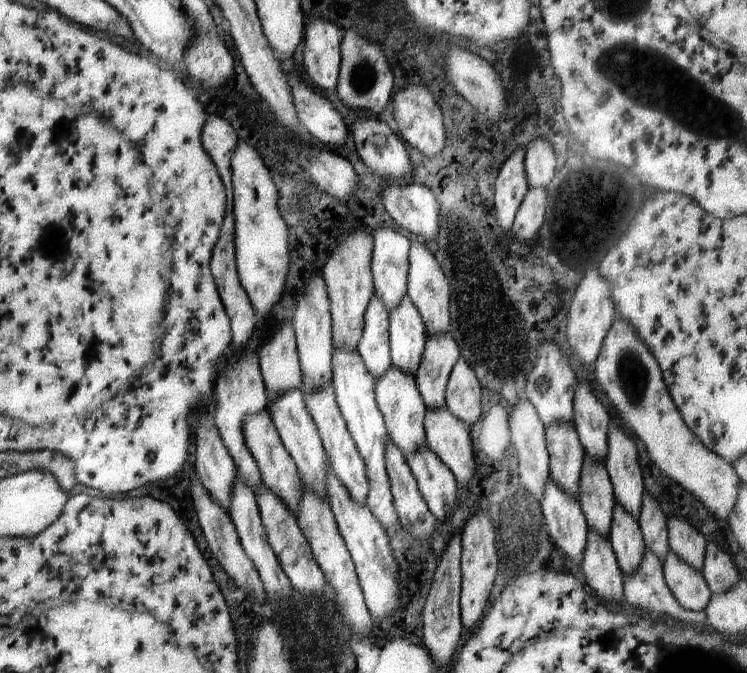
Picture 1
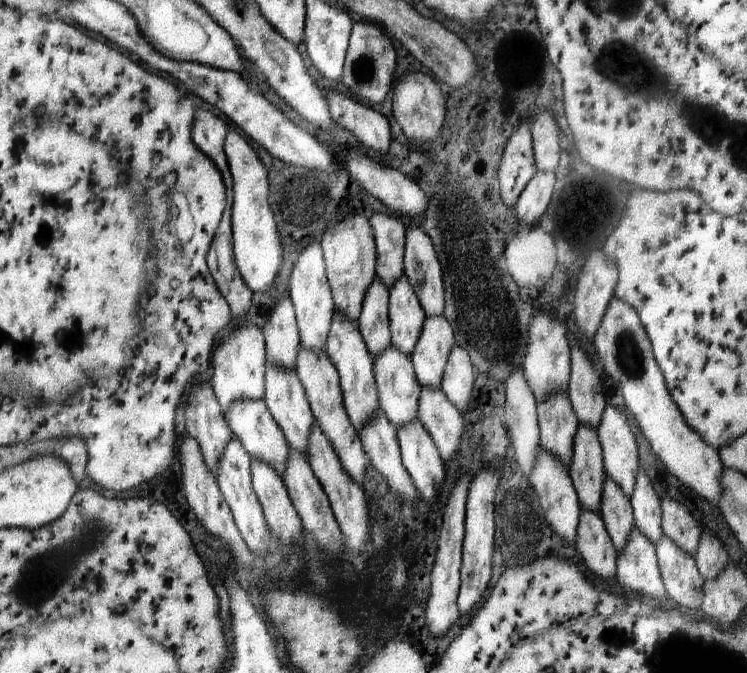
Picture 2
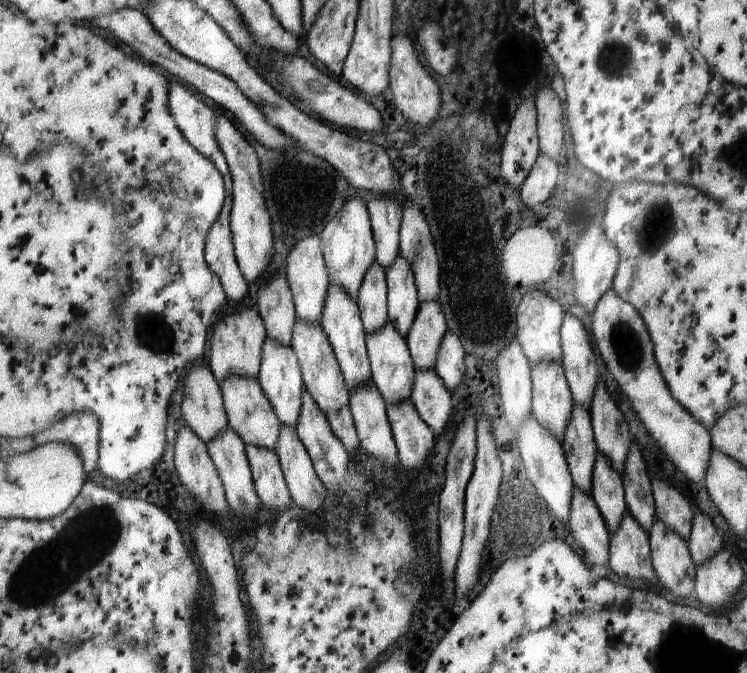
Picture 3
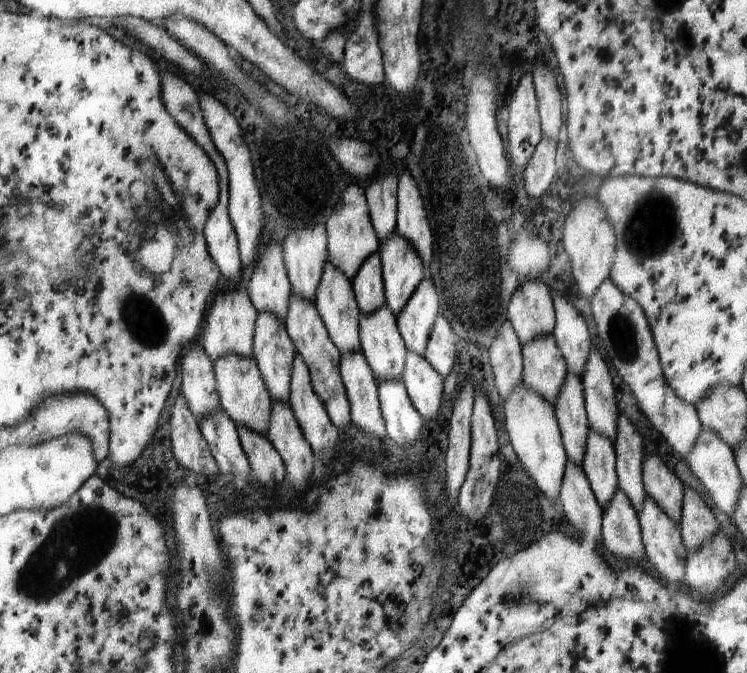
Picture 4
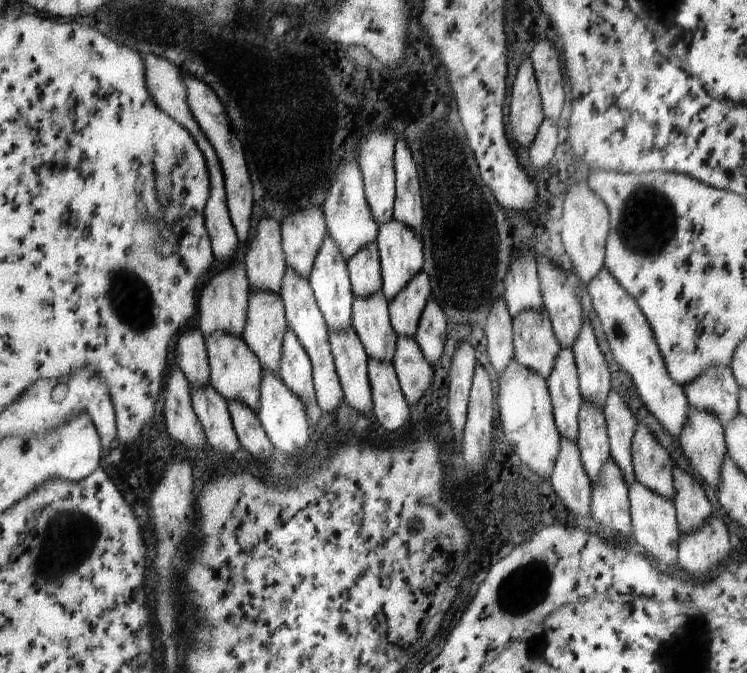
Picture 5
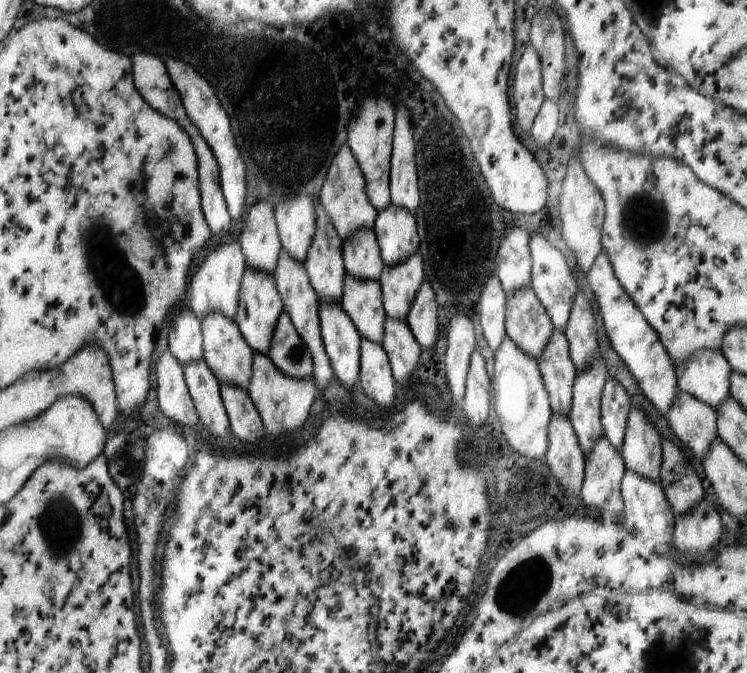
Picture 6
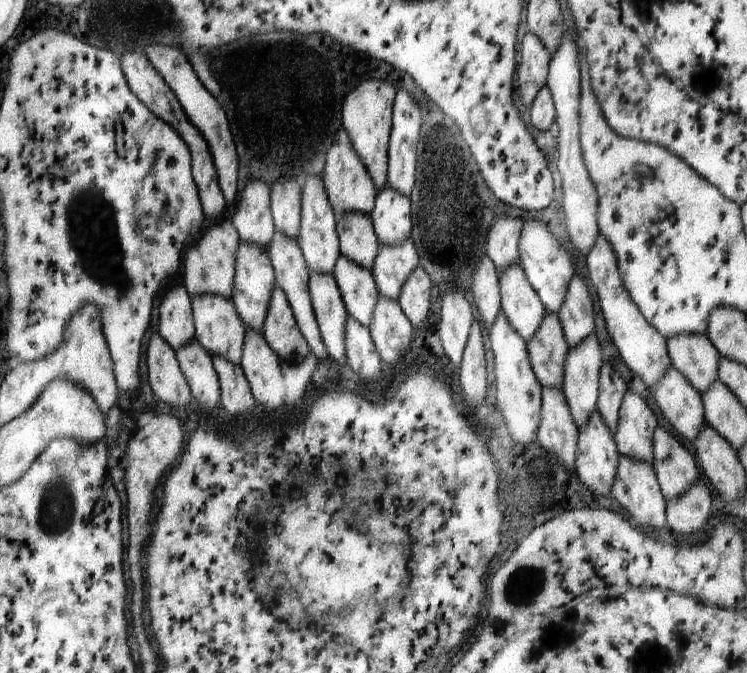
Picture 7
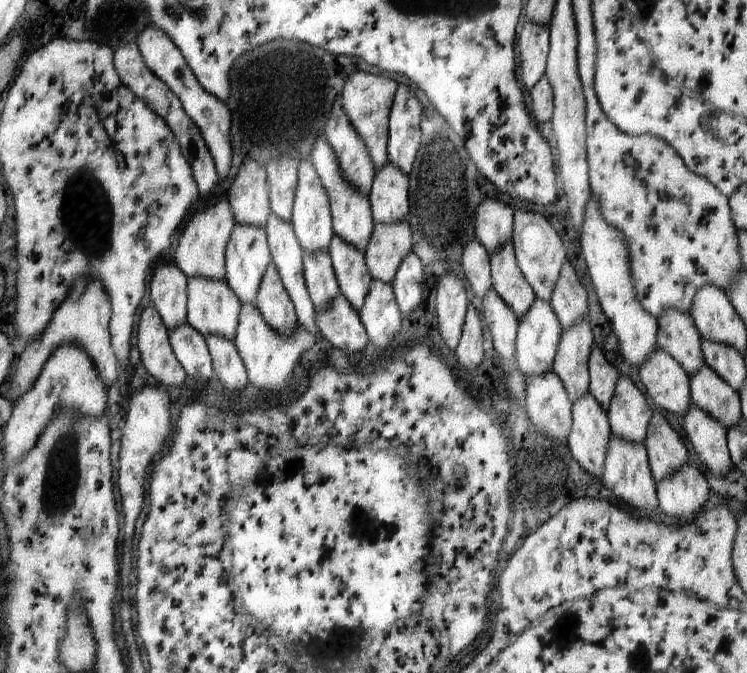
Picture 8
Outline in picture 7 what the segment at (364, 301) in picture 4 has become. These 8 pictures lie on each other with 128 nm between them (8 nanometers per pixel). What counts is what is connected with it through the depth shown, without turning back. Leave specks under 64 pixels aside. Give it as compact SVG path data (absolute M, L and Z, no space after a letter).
M350 212L342 216L336 214L335 219L341 254L354 261L354 264L371 271L380 246L371 216Z

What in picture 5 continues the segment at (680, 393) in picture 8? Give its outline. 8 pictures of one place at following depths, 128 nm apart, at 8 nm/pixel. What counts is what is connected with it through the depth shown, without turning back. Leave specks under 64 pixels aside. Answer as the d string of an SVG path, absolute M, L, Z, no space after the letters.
M691 407L688 423L678 438L695 476L719 490L722 464L727 456L724 428L709 413Z

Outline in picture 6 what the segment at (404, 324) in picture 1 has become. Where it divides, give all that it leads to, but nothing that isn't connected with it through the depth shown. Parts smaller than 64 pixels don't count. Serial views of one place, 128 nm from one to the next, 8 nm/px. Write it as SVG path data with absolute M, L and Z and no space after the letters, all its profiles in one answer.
M394 204L377 212L373 231L386 266L402 264L420 246L415 215Z

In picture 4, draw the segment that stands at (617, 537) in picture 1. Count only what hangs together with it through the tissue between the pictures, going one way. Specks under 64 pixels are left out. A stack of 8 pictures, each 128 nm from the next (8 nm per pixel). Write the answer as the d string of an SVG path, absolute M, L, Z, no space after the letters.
M589 428L582 466L594 496L603 509L608 508L614 492L619 488L615 462L612 440Z

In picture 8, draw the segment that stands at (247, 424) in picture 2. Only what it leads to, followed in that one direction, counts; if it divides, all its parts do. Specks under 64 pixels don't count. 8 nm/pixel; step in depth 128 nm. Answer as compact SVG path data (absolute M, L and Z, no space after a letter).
M187 276L187 322L202 335L216 334L234 340L241 302L226 280Z

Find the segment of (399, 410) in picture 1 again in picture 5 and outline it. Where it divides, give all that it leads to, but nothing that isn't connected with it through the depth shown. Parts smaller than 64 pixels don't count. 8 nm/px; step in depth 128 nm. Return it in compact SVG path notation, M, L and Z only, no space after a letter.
M378 292L367 298L355 296L352 330L369 359L391 364L399 337L391 324L389 302Z

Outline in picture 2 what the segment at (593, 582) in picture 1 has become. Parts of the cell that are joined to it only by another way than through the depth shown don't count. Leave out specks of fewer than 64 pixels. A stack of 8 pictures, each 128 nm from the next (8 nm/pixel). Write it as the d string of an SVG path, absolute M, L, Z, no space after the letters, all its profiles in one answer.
M582 509L574 544L586 566L602 580L616 574L616 548L598 513Z

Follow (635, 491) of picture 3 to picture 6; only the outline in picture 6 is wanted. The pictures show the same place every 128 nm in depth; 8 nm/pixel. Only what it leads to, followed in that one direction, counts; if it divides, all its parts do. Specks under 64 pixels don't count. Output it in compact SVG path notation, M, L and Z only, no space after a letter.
M607 376L601 400L602 428L604 436L618 451L624 444L630 408L631 400L626 390L614 376Z

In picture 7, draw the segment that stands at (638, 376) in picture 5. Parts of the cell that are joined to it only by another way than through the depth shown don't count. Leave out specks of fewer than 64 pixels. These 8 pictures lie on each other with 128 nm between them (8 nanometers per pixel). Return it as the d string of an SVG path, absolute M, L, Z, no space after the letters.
M602 234L596 238L596 244L590 248L586 260L589 277L595 288L595 297L599 299L608 334L618 348L621 359L647 387L654 386L670 370L671 360L666 348L666 339L644 318L630 298L630 293L624 288L622 276L618 272L615 251Z

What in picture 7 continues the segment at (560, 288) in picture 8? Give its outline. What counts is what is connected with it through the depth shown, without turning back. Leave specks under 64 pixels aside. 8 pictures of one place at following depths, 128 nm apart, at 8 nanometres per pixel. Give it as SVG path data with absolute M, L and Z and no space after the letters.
M578 276L568 282L564 304L558 312L564 336L569 346L576 346L594 332L593 299L587 284Z

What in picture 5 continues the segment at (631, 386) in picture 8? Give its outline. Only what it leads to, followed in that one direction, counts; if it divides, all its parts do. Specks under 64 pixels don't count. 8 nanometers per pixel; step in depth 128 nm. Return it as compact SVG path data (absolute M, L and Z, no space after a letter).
M638 424L631 448L635 480L673 502L673 461L644 424Z

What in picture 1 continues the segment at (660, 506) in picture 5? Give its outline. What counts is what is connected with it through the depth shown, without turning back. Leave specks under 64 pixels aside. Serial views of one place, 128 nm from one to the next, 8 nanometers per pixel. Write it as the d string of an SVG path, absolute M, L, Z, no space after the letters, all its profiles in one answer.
M672 550L663 562L664 580L678 604L691 611L705 611L712 598L705 578L700 570L682 562Z

